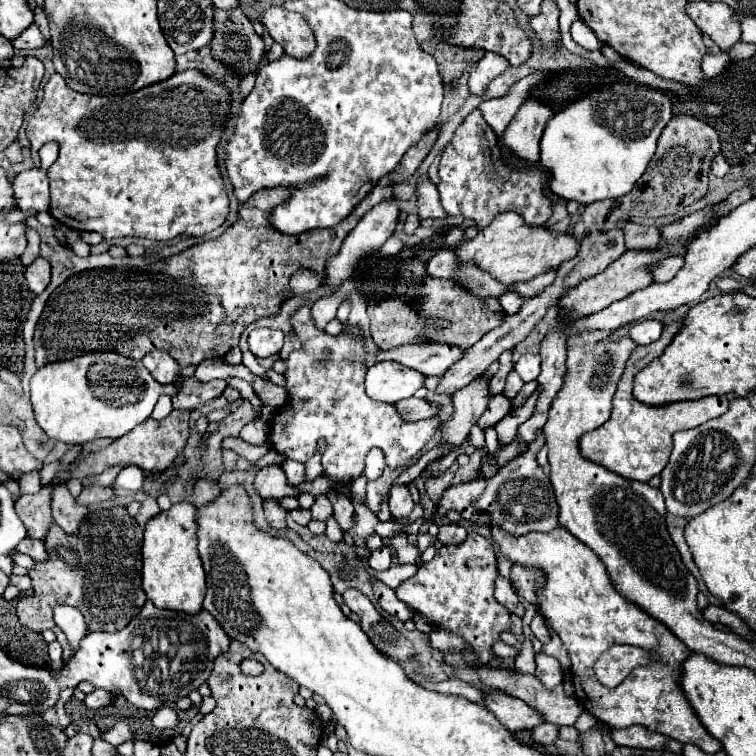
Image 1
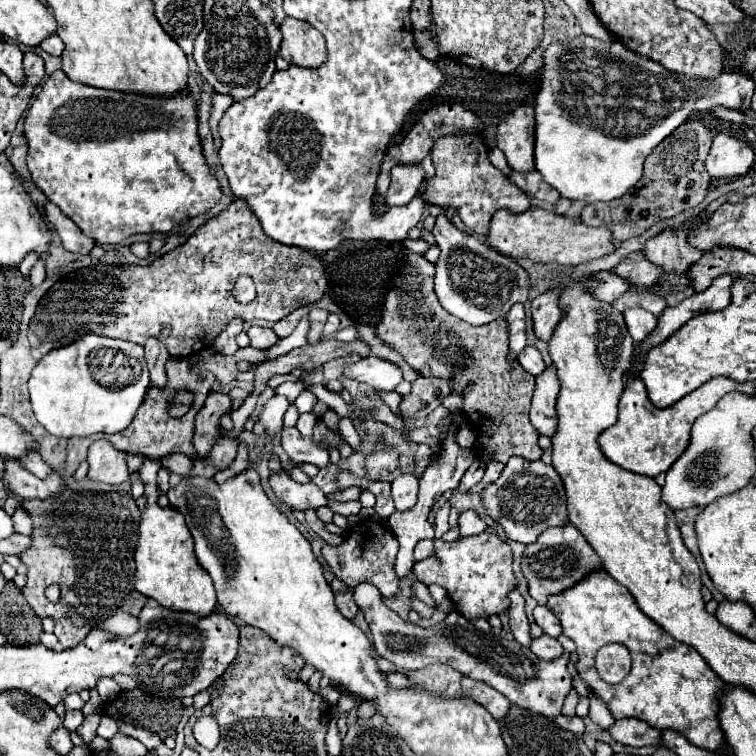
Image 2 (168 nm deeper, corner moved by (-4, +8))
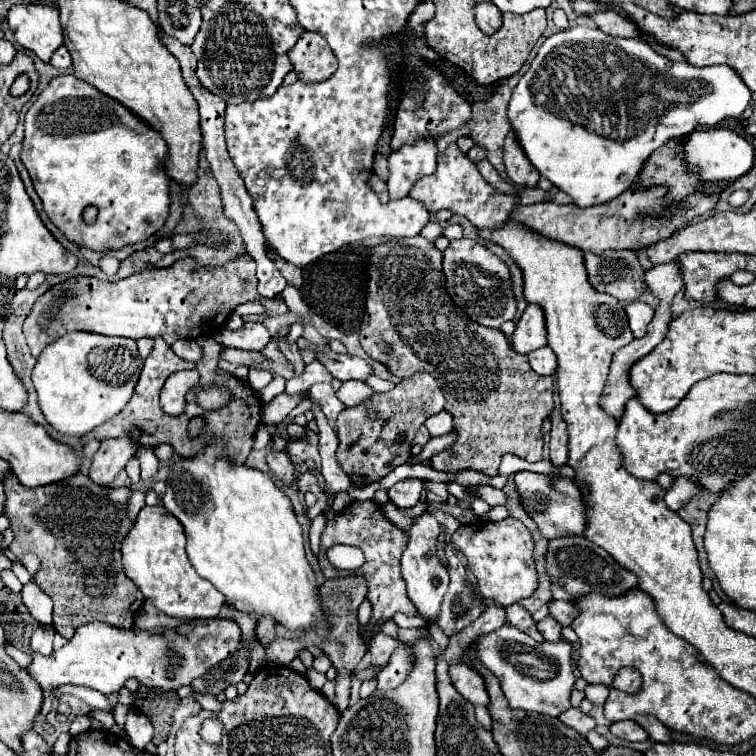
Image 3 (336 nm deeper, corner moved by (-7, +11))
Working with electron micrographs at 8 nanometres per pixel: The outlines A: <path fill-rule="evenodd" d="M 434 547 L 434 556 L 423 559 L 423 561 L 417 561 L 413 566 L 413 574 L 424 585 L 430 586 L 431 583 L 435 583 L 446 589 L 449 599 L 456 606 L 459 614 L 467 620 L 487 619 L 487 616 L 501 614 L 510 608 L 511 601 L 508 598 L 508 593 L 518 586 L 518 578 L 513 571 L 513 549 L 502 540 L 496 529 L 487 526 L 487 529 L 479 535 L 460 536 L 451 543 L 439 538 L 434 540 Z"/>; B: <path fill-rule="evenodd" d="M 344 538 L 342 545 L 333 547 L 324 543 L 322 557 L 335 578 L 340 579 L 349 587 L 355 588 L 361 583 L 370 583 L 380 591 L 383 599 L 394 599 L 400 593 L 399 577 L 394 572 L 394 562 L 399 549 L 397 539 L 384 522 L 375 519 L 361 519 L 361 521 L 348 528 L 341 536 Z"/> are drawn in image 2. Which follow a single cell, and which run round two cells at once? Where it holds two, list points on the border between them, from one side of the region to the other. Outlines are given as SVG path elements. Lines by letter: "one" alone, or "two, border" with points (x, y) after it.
A: one
B: one

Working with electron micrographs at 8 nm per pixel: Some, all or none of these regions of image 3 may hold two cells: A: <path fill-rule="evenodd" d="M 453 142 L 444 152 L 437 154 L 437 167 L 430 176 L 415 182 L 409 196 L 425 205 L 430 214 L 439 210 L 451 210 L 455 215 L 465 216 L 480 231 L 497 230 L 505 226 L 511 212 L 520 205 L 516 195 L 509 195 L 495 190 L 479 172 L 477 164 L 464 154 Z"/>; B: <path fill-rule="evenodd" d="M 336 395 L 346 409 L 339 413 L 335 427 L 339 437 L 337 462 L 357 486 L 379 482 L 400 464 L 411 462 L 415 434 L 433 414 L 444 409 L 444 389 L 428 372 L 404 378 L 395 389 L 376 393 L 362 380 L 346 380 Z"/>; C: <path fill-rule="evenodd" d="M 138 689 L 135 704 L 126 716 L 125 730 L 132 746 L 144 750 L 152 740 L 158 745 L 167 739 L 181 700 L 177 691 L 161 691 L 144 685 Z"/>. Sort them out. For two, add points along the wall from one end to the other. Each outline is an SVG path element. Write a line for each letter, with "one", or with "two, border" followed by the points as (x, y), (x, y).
A: one
B: two, border (376, 394), (361, 403), (346, 408)
C: two, border (132, 709), (140, 711), (151, 722), (153, 739)

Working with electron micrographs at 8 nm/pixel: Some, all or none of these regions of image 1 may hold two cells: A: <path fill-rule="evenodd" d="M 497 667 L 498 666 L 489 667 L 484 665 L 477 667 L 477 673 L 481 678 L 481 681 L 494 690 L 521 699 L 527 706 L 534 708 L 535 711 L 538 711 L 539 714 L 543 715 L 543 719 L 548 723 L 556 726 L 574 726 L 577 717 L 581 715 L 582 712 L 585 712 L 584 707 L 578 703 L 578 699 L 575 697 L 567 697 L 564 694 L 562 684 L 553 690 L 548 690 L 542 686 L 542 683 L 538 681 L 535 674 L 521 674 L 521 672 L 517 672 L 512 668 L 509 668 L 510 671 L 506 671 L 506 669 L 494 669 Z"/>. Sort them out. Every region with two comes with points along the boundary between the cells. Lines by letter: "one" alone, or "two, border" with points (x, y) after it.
A: one

